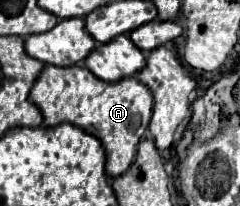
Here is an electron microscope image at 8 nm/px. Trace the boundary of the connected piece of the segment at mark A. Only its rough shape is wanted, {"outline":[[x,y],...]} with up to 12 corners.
{"outline":[[47,65],[31,89],[47,127],[71,123],[125,173],[151,119],[139,79]]}

